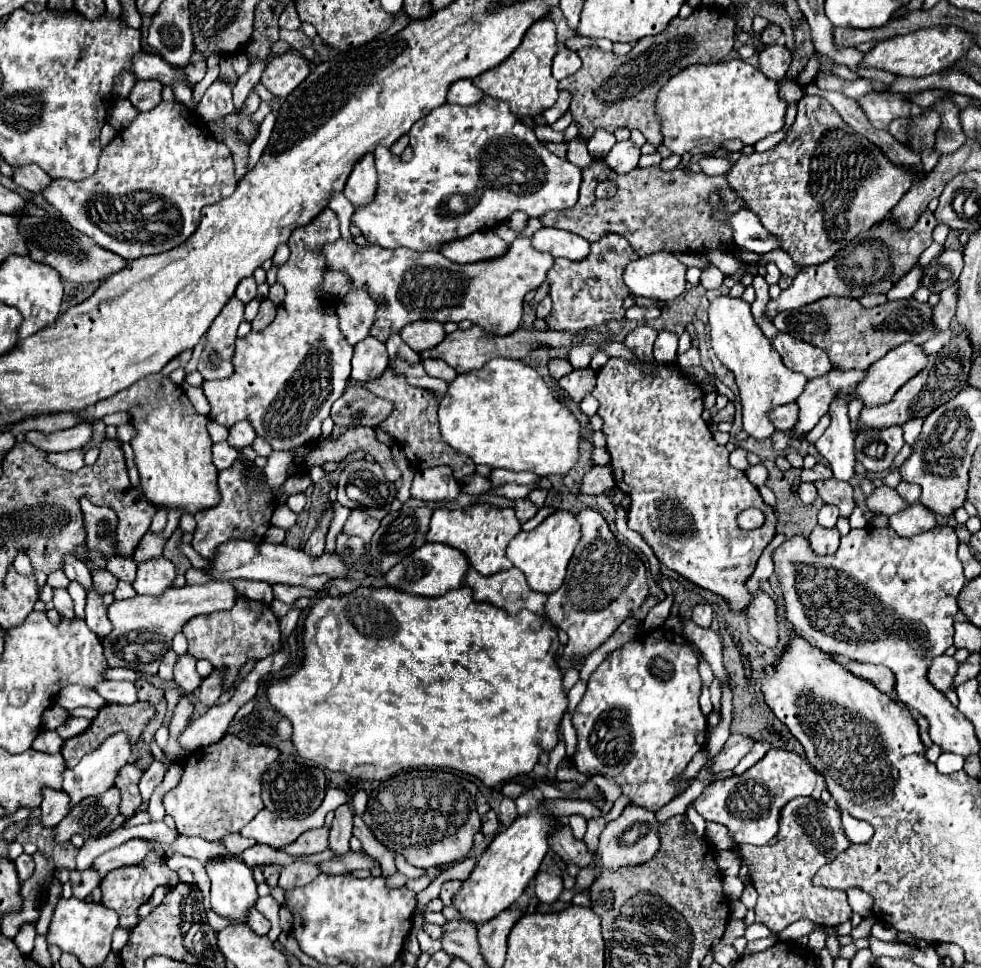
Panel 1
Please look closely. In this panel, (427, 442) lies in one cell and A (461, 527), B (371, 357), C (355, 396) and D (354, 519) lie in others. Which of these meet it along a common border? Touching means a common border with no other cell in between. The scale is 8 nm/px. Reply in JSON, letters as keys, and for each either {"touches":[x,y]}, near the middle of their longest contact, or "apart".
{"A":"apart","B":{"touches":[370,380]},"C":{"touches":[376,396]},"D":"apart"}

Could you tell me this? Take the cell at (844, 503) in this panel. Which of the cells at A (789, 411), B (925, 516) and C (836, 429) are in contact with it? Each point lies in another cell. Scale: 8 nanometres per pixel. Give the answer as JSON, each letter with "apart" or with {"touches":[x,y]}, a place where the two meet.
{"A":"apart","B":"apart","C":{"touches":[840,479]}}

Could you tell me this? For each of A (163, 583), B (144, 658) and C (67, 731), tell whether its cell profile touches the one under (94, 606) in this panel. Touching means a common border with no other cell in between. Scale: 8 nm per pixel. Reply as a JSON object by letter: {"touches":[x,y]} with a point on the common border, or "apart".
{"A":"apart","B":{"touches":[109,621]},"C":"apart"}

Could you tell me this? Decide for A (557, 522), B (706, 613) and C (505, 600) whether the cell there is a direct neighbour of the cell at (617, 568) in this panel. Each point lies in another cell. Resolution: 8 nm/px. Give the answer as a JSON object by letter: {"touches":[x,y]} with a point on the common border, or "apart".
{"A":{"touches":[571,556]},"B":"apart","C":{"touches":[544,606]}}

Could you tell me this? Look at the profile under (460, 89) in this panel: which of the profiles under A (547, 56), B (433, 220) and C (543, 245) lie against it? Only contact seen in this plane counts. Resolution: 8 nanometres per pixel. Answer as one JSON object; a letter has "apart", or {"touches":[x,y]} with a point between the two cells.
{"A":{"touches":[478,87]},"B":{"touches":[462,105]},"C":"apart"}

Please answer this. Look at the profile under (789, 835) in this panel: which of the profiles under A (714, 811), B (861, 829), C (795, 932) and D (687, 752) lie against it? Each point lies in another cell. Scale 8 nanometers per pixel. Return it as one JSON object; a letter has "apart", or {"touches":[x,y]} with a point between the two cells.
{"A":{"touches":[784,806]},"B":{"touches":[844,828]},"C":{"touches":[798,919]},"D":"apart"}

